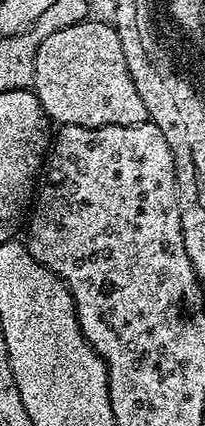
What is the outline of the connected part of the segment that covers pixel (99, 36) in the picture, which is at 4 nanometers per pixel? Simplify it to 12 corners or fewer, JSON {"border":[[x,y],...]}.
{"border":[[115,25],[46,36],[31,89],[60,126],[137,126]]}

